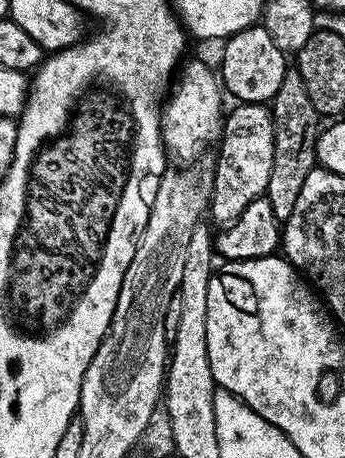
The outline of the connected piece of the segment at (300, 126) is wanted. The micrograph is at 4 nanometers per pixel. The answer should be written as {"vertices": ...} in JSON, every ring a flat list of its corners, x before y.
{"vertices":[[295,66,286,67,283,82,279,82,279,90,273,95,271,111,275,126,275,159,271,162,271,182,267,182,265,196,271,202,271,210,275,210,277,221,283,222,295,211,307,174,318,167,317,133,323,124,315,106,311,106,311,98,307,98,307,86,303,86,303,78]]}

